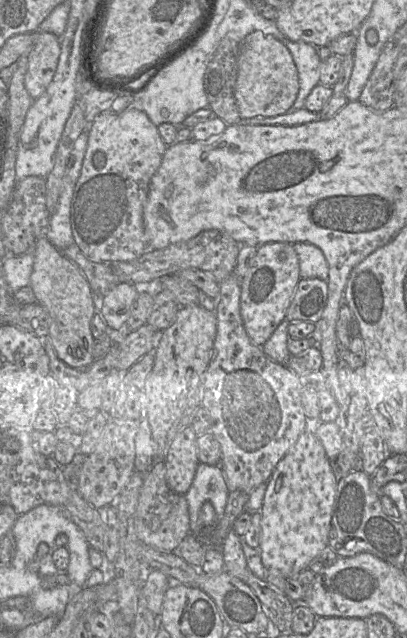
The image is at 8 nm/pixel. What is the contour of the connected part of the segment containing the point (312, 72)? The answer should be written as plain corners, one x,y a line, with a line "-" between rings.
277,30
275,38
287,47
298,71
299,92
290,109
290,111
295,111
304,107
306,98
312,89
320,83
322,61
318,48
309,43
291,41
280,30

